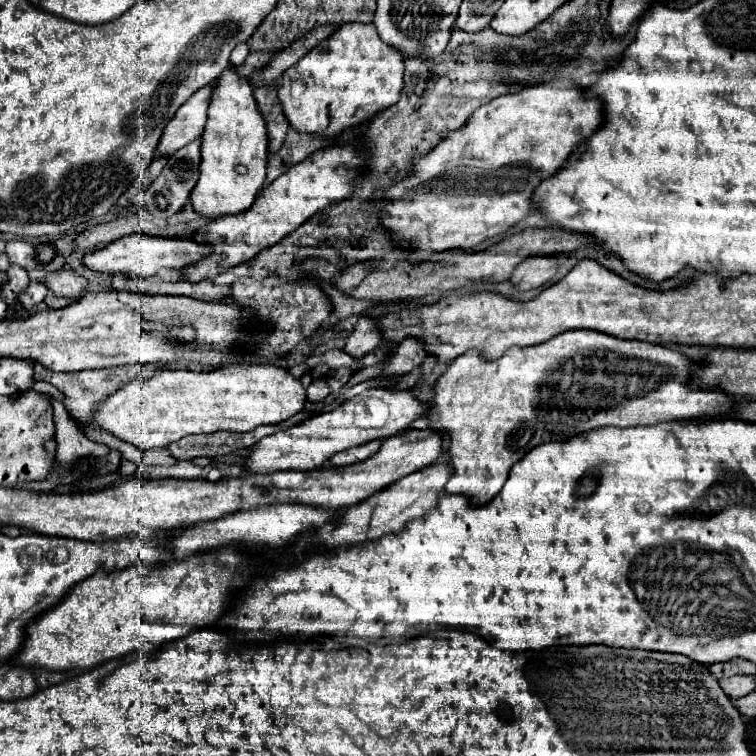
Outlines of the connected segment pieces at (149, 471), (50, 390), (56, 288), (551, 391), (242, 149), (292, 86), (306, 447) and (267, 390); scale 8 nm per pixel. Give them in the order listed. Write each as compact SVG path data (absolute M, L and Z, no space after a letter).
M175 462L173 466L159 468L139 468L139 474L145 474L147 478L205 478L203 468L197 468L191 462Z
M43 381L35 382L35 384L31 385L31 388L28 388L27 390L35 390L36 392L39 393L50 394L60 402L63 402L64 400L63 394L57 388L55 388L53 385L47 382L43 382Z
M55 270L55 272L49 272L45 278L43 278L43 284L55 294L55 296L67 296L67 298L79 298L83 296L85 288L87 288L87 278L79 276L77 272L73 270Z
M569 330L537 346L515 346L497 360L485 360L479 350L469 350L455 358L437 380L433 410L429 414L431 428L447 432L451 440L449 456L455 476L445 484L445 492L463 494L473 502L485 504L503 488L513 462L523 458L531 448L543 442L567 440L579 432L603 426L625 428L701 416L725 418L725 410L733 406L735 396L725 394L721 388L693 386L693 376L701 368L701 362L677 350L639 340L621 340L593 330Z
M227 66L213 84L209 120L201 144L201 174L191 194L193 210L209 220L247 210L253 204L253 198L257 198L257 192L263 188L265 166L267 134L265 122L261 120L253 98L253 90L247 78L237 76L235 68Z
M349 22L341 24L281 76L279 100L293 130L337 138L399 100L403 70L403 54L381 42L373 24Z
M371 388L339 408L317 414L309 420L303 420L297 426L291 426L283 432L267 436L255 444L255 450L247 458L247 468L251 472L279 472L279 470L313 470L321 468L333 454L349 450L371 440L383 440L395 434L405 432L419 418L429 414L431 406L421 402L413 390L391 390L391 388Z
M235 362L223 368L207 370L207 372L193 372L193 370L161 370L145 380L135 380L107 400L103 400L93 416L93 422L115 434L117 438L135 444L139 450L151 448L167 448L171 442L187 434L203 434L203 432L249 432L261 424L279 424L303 408L305 402L305 388L297 378L293 378L285 368L273 364L249 364L249 362Z

